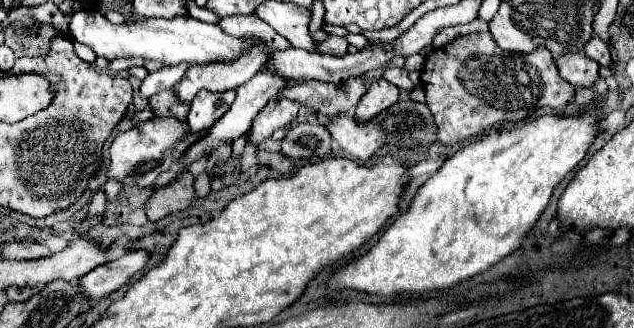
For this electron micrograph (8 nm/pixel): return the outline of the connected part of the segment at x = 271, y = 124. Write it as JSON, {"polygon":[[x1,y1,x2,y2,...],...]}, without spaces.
{"polygon":[[271,99,255,117,253,127,249,131,249,143,259,145,265,137,269,137,275,129,281,129,285,125,289,125,291,121,295,121,299,111,299,103,291,101,291,99]]}

